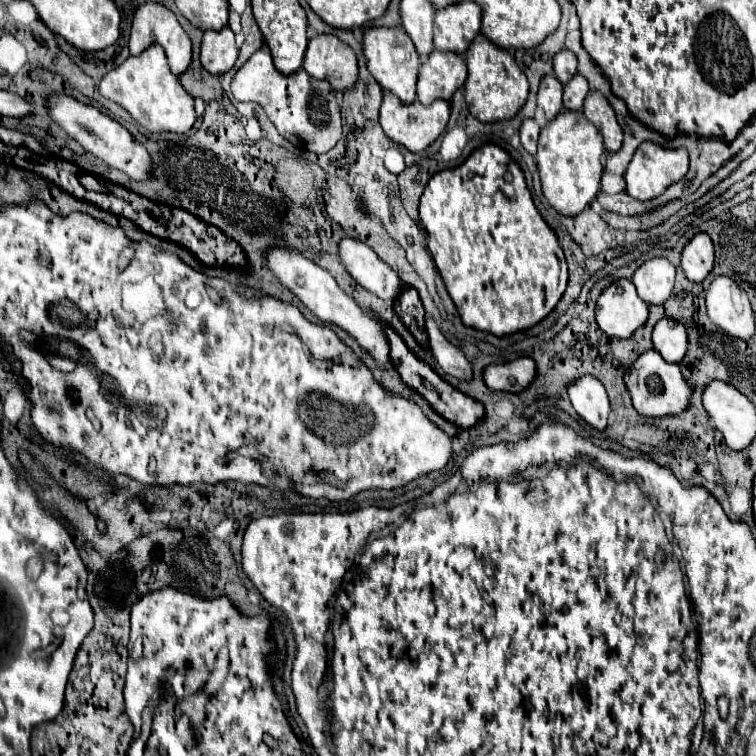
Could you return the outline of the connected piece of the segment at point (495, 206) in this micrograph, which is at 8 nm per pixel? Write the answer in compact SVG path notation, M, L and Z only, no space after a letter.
M484 144L478 150L474 150L460 166L448 168L448 170L442 170L442 172L434 174L430 178L430 182L426 184L426 190L424 190L422 198L420 198L420 222L422 222L424 232L426 232L428 250L430 250L432 258L436 262L436 268L438 268L438 272L440 272L440 276L442 276L446 288L448 288L448 294L454 300L454 304L458 308L458 314L462 316L462 322L466 326L472 326L476 330L484 330L484 332L490 332L490 334L496 334L496 336L514 334L514 332L520 332L520 330L526 330L526 328L532 328L534 324L538 324L542 318L546 318L552 312L552 308L562 298L562 294L566 290L566 282L568 282L568 268L566 268L564 252L562 252L562 248L558 244L558 238L556 238L554 230L544 222L544 218L536 210L520 166L500 146Z

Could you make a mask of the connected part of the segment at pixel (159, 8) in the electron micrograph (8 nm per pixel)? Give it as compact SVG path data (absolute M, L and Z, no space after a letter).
M148 2L148 4L142 4L136 8L134 12L134 20L132 20L132 30L130 30L130 54L132 56L138 56L142 50L146 50L150 44L160 44L164 50L166 50L166 56L168 56L168 64L170 64L170 70L178 76L182 74L190 60L192 60L192 48L190 48L190 38L188 34L184 32L184 28L180 26L176 14L172 10L168 10L166 6L158 4L158 2Z

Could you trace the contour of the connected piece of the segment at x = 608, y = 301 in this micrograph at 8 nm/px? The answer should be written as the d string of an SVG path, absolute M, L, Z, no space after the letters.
M618 280L610 284L596 300L596 322L604 334L610 338L630 338L648 318L648 304L638 298L636 288L630 280Z

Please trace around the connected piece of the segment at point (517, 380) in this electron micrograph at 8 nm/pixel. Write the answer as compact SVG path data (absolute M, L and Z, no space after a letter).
M518 358L506 364L488 366L484 368L484 384L492 392L522 392L534 380L534 360L532 358Z

